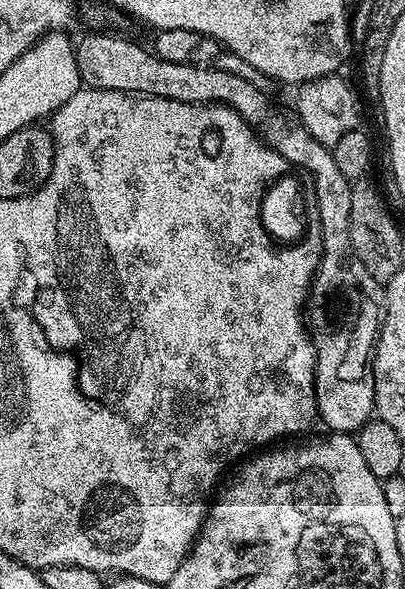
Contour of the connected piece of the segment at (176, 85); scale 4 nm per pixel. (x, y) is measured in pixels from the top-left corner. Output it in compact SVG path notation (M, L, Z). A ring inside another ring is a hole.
M92 30L87 33L89 36L84 36L75 45L76 49L76 61L78 62L78 74L80 75L80 82L83 87L86 88L101 88L102 90L118 90L119 92L134 92L138 96L157 96L158 98L170 98L171 100L177 100L183 104L203 104L205 106L215 106L217 104L224 104L228 108L233 108L239 116L254 131L257 136L260 137L264 143L268 144L274 150L278 150L278 154L282 154L282 158L286 158L289 165L295 166L296 164L300 168L305 168L306 171L312 175L312 188L316 191L316 212L320 215L320 224L318 224L318 230L322 234L322 246L324 247L324 253L320 256L320 265L316 271L316 277L312 280L312 287L308 289L308 298L306 301L306 327L309 336L312 337L312 345L316 351L316 415L319 423L325 424L329 433L343 432L345 434L355 434L359 432L361 426L368 420L373 419L376 411L376 403L374 402L374 374L372 373L372 354L376 351L376 337L380 334L380 322L382 319L382 313L384 310L384 290L381 281L375 280L370 274L370 270L366 270L366 266L362 266L362 262L354 254L352 249L352 243L350 242L350 190L352 185L350 181L342 174L342 170L338 170L338 165L334 162L332 157L332 150L325 146L322 142L318 142L318 138L314 138L307 130L304 129L303 124L299 119L287 116L280 108L275 108L272 105L272 96L267 92L258 90L258 86L250 86L250 82L246 82L243 78L237 78L235 74L226 74L226 70L218 70L214 66L207 64L199 64L198 66L186 66L182 62L162 62L162 58L158 58L147 47L144 48L140 44L135 44L132 40L127 40L124 36L116 36L120 34L113 34L108 30Z

